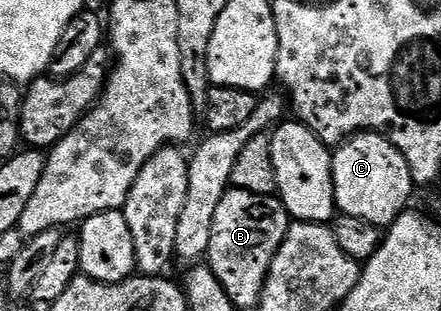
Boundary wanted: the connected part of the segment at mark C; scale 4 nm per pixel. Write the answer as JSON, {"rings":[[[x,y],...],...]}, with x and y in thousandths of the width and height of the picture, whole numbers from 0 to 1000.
{"rings":[[[814,424],[755,489],[755,595],[764,682],[823,701],[855,733],[880,736],[905,688],[930,666],[941,595],[937,563],[907,482],[855,424]]]}

